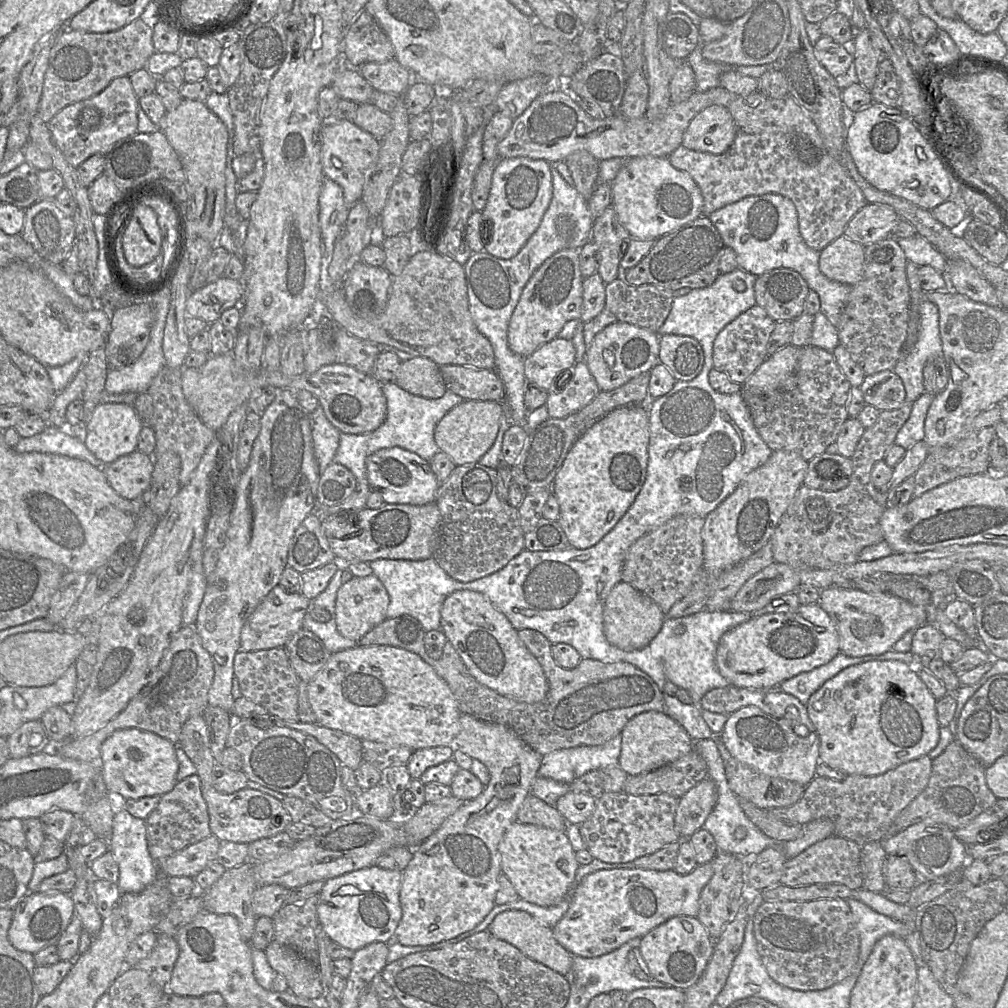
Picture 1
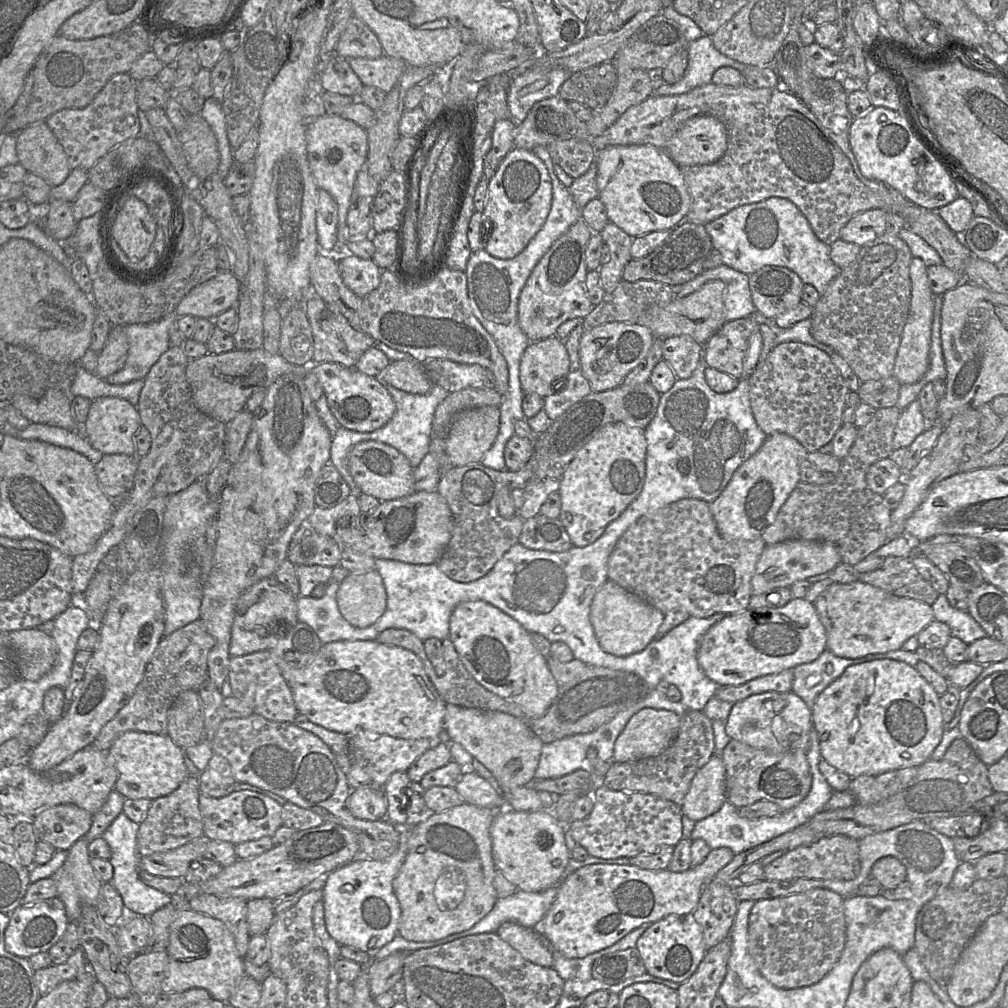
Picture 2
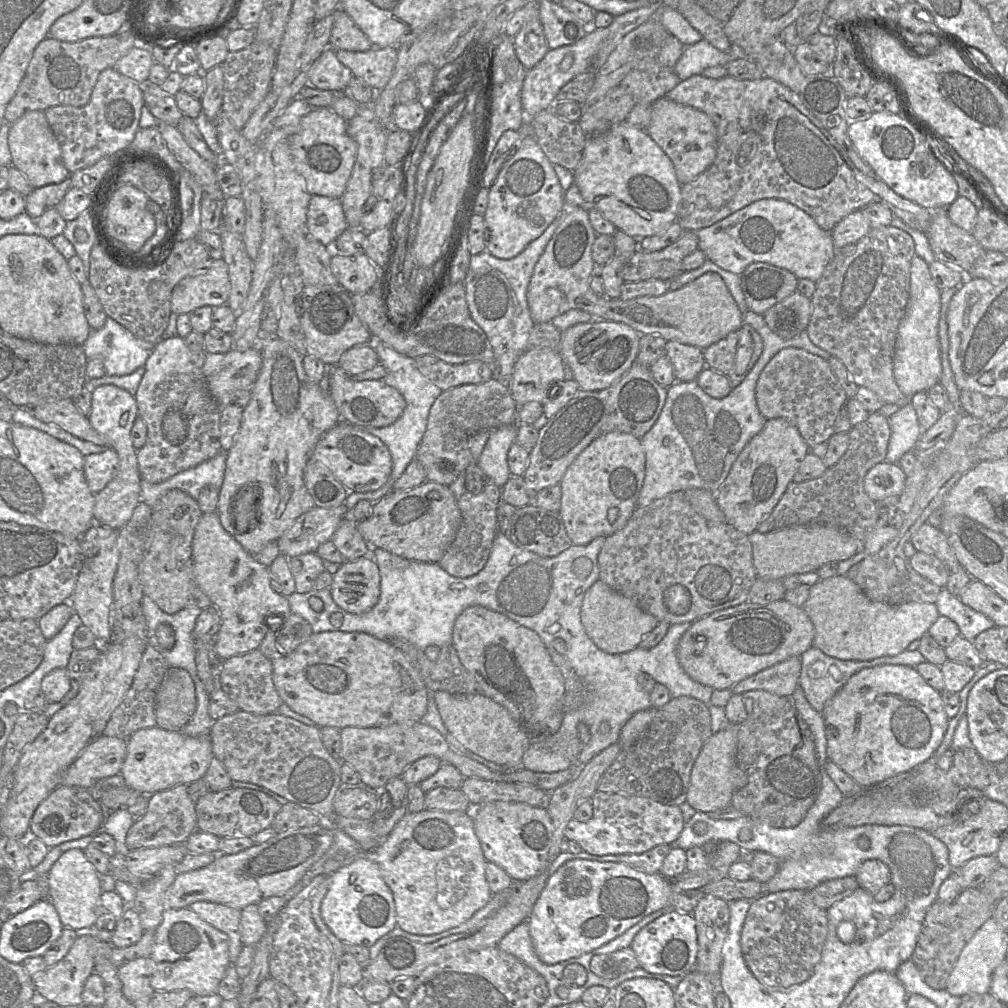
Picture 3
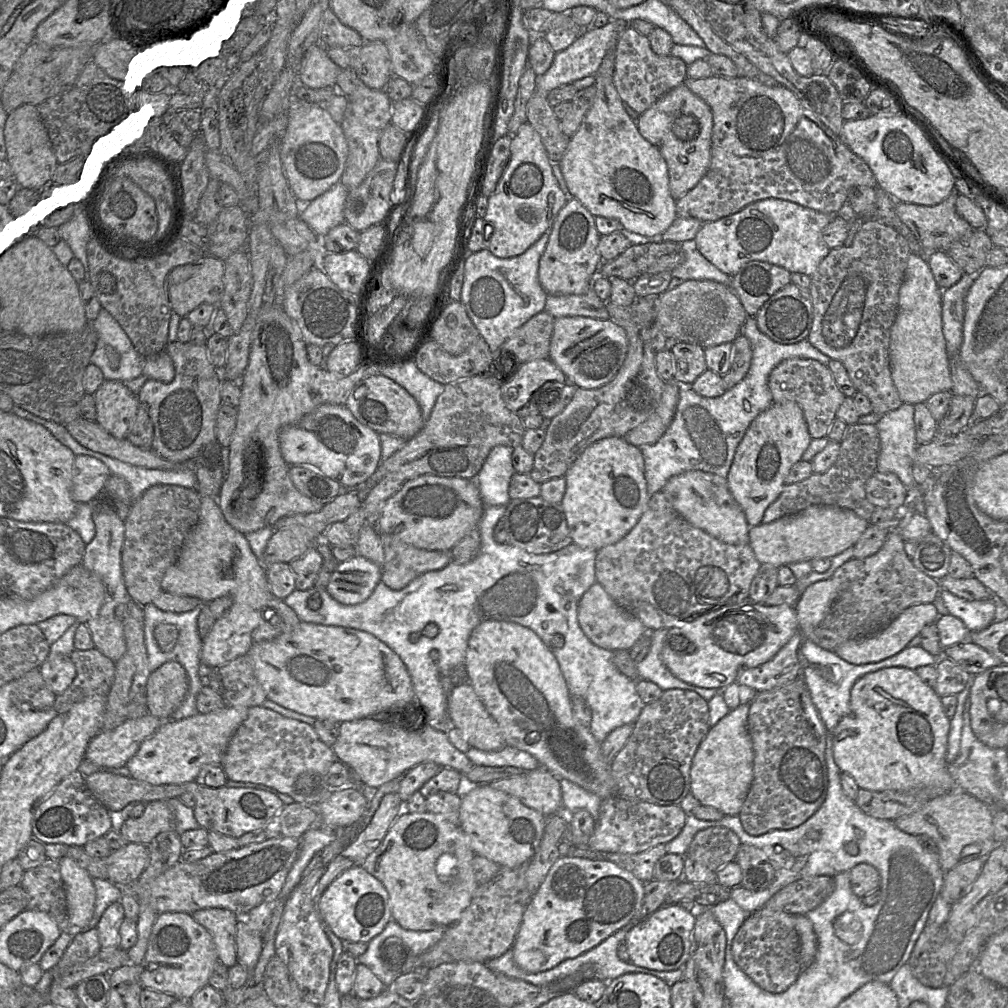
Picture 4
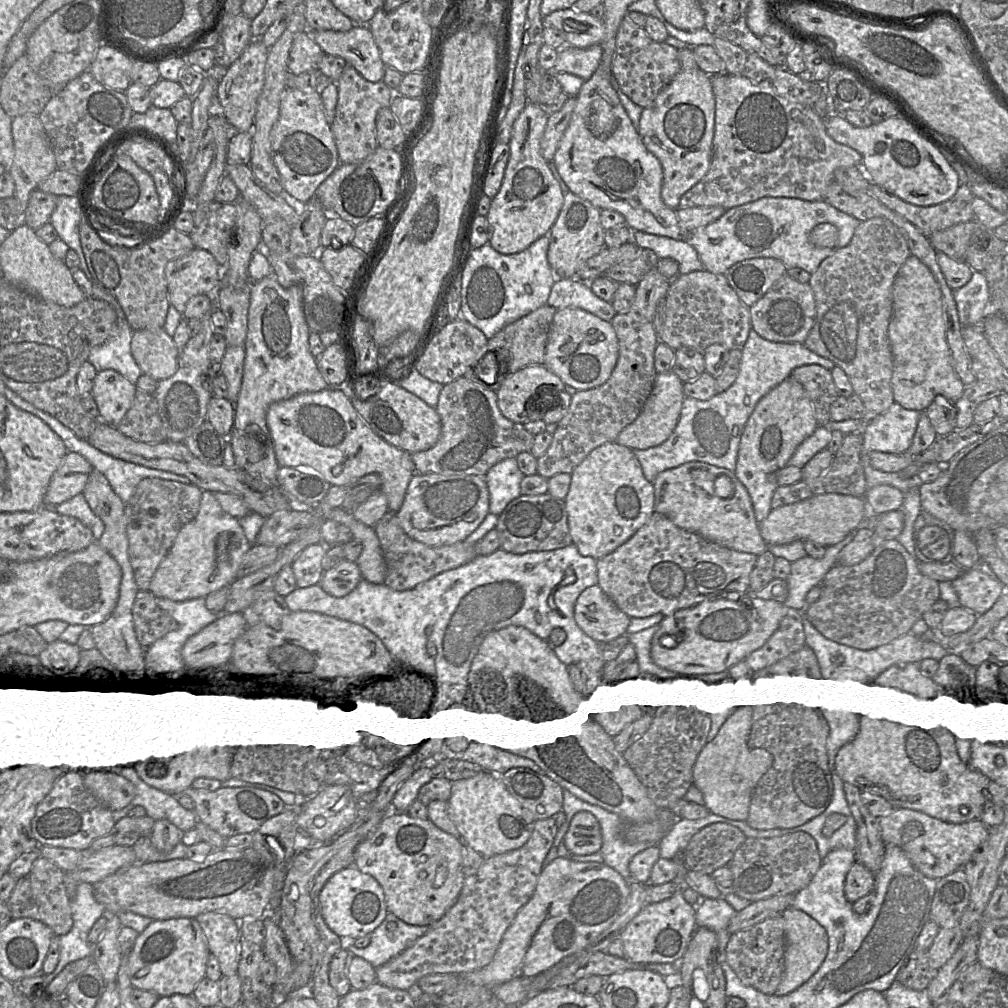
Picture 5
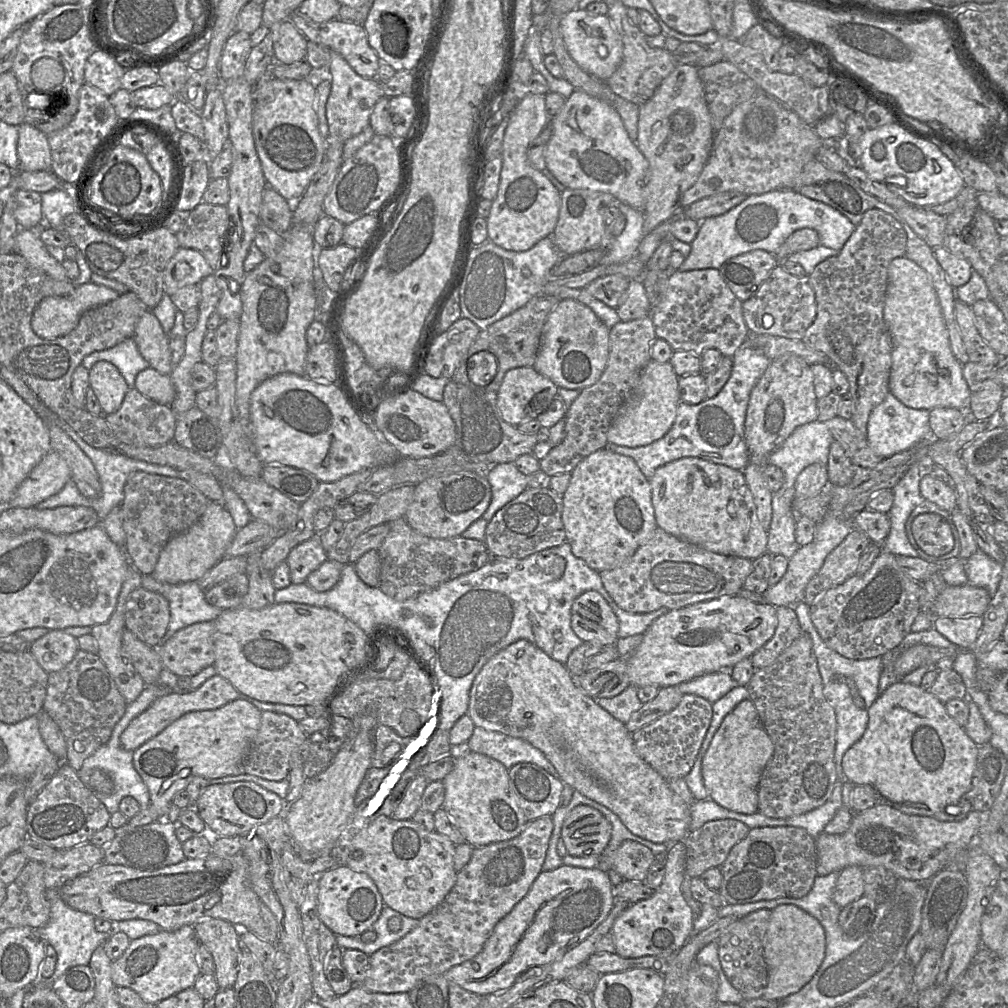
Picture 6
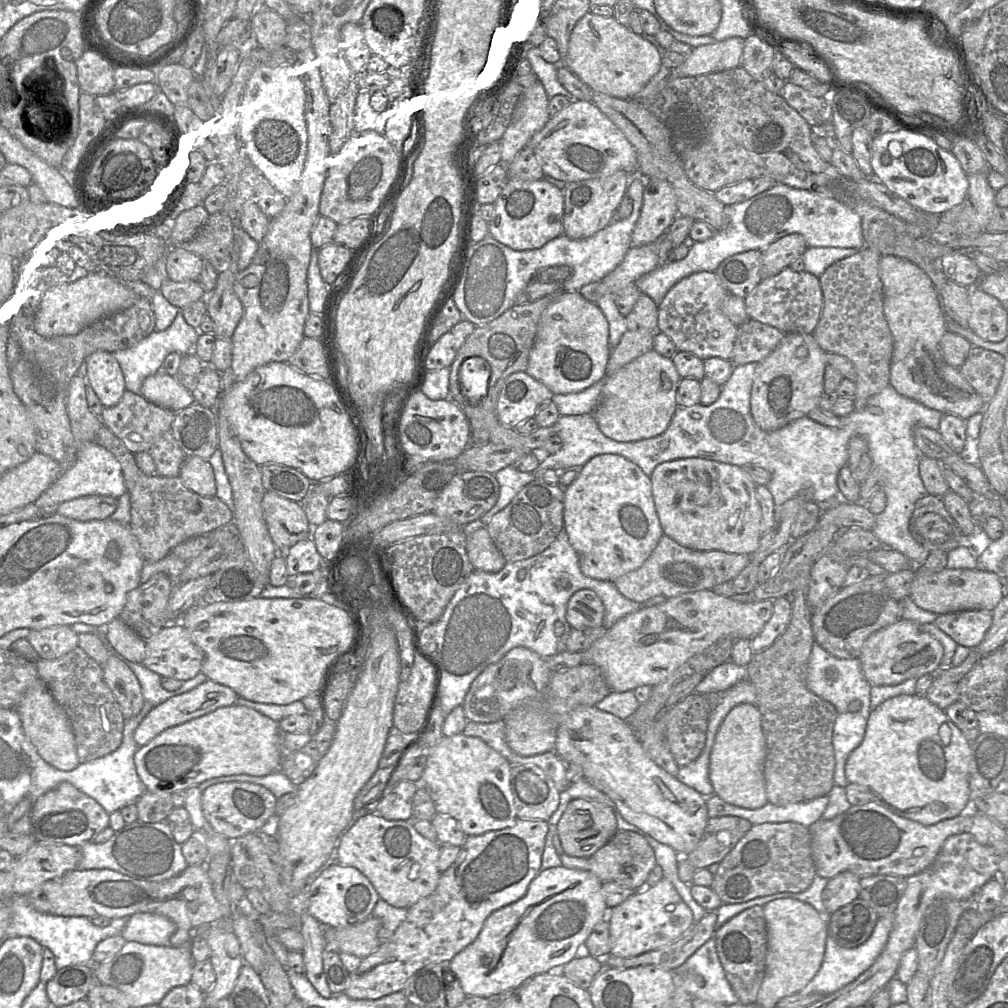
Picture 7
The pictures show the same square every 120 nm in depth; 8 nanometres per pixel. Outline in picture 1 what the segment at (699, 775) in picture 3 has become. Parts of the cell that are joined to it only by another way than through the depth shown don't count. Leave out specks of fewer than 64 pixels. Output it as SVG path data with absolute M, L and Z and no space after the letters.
M706 777L679 798L675 811L675 828L681 839L690 838L702 828L717 802L715 783Z

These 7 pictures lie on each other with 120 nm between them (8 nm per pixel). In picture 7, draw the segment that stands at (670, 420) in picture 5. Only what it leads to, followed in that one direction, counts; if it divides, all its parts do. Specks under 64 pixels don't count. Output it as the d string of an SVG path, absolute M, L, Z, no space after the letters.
M654 349L605 377L599 402L593 412L603 435L621 443L661 435L676 411L679 382L680 375L672 358L664 357Z

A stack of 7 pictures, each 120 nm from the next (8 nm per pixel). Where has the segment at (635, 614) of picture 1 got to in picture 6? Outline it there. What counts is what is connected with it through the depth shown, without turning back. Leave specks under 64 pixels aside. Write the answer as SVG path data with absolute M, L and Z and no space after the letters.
M585 591L573 601L570 625L583 642L609 646L618 639L618 619L597 591Z

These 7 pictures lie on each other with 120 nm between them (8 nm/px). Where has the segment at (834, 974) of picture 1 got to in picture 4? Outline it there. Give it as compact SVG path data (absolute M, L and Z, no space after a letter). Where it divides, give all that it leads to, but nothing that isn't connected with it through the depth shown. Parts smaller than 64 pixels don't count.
M763 906L748 914L732 942L732 954L736 964L759 987L773 994L785 992L803 971L795 917L796 915Z

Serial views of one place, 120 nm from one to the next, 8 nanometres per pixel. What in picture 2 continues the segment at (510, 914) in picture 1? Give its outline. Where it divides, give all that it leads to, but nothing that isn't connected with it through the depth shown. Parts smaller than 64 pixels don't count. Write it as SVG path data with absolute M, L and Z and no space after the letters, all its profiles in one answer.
M505 922L496 934L524 959L543 967L553 966L553 950L537 930L525 928L516 922Z

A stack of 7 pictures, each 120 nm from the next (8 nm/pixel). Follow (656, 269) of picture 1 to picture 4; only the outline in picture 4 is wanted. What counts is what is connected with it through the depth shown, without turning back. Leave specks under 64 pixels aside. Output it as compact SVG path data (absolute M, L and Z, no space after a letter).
M660 241L631 245L615 259L602 261L598 274L633 281L638 276L645 274L646 269L659 257L679 251L680 244L672 241Z

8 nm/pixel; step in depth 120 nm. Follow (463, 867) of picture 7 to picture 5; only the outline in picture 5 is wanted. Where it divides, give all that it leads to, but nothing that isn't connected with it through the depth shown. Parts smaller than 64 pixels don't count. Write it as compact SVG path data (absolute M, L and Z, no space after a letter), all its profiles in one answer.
M554 817L536 820L528 841L520 848L486 857L474 875L465 876L461 892L454 905L411 946L385 964L375 968L376 982L388 988L413 991L417 982L430 974L463 974L488 965L501 942L502 936L517 912L533 895L543 862L553 844L558 827Z

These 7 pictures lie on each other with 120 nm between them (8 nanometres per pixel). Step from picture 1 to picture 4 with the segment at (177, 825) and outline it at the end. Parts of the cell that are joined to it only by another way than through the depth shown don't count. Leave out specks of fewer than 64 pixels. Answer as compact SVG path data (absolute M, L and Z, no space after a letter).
M166 801L147 803L140 818L128 818L120 828L128 843L148 845L158 834L174 831L175 820Z

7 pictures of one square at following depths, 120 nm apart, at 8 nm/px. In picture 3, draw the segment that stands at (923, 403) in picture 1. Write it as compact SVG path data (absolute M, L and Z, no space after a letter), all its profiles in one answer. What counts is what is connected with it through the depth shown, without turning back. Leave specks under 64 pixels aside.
M909 401L892 414L888 421L891 435L885 461L898 463L905 453L914 451L916 442L923 431L916 410Z

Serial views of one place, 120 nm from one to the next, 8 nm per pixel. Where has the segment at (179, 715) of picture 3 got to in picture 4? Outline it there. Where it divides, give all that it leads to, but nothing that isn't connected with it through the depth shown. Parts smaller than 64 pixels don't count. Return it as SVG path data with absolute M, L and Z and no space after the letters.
M166 662L152 672L146 684L146 704L149 714L161 721L170 721L171 715L184 700L189 686L188 675L178 662Z

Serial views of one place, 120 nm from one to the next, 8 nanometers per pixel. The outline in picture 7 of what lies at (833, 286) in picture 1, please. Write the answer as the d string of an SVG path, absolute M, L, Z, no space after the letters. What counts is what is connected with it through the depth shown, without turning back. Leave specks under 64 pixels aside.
M777 183L756 196L726 205L724 213L728 225L704 241L694 242L687 255L678 261L669 260L652 272L638 278L638 290L649 296L658 306L669 289L682 278L694 272L714 272L726 258L749 250L763 251L771 243L786 235L801 234L807 244L802 255L804 270L818 279L833 263L850 257L863 245L861 217L833 198Z

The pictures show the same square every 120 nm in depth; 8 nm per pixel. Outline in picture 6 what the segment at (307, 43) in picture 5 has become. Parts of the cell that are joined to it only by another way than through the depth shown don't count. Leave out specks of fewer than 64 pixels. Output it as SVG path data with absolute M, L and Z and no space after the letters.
M288 19L274 23L269 29L275 62L292 64L306 58L308 39Z

